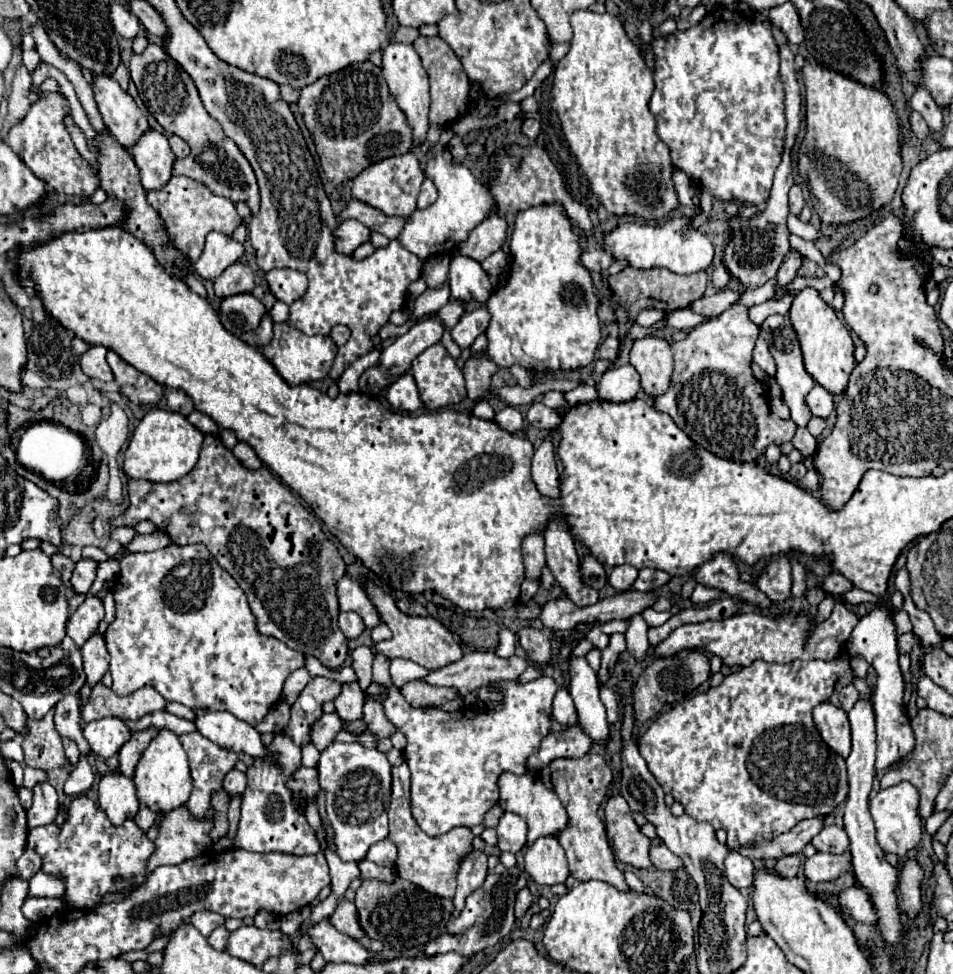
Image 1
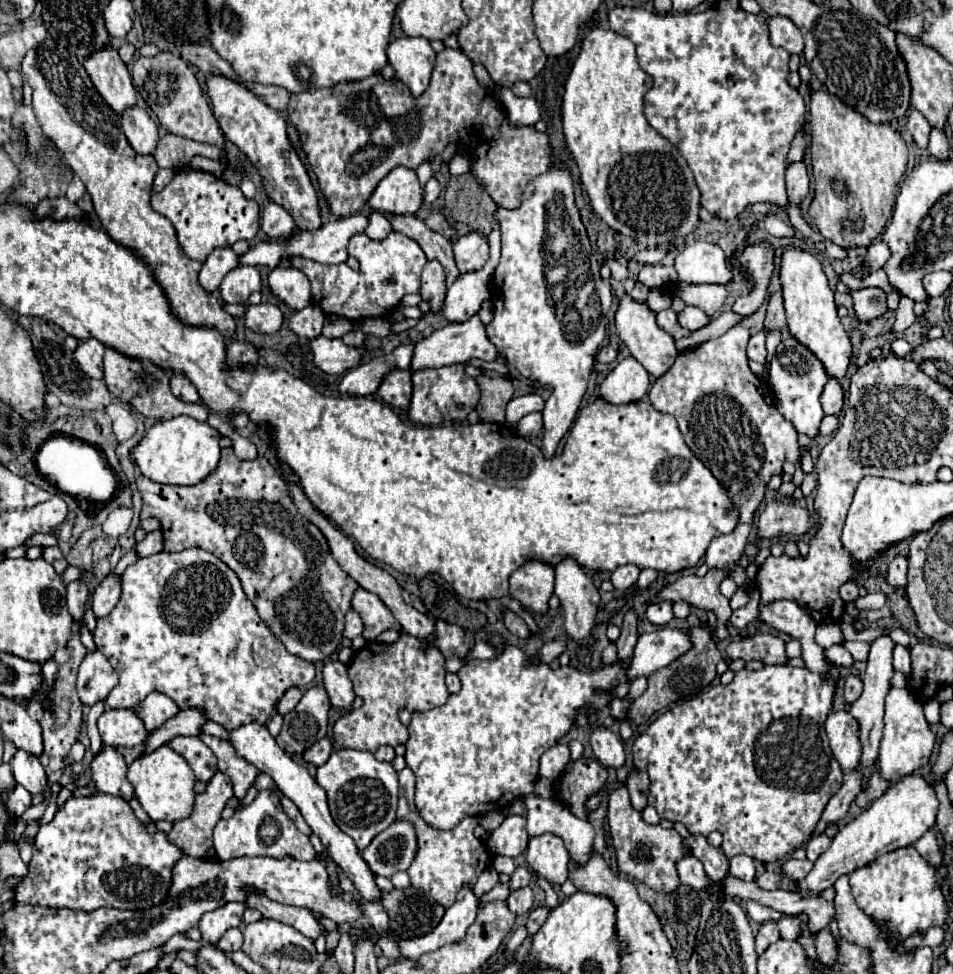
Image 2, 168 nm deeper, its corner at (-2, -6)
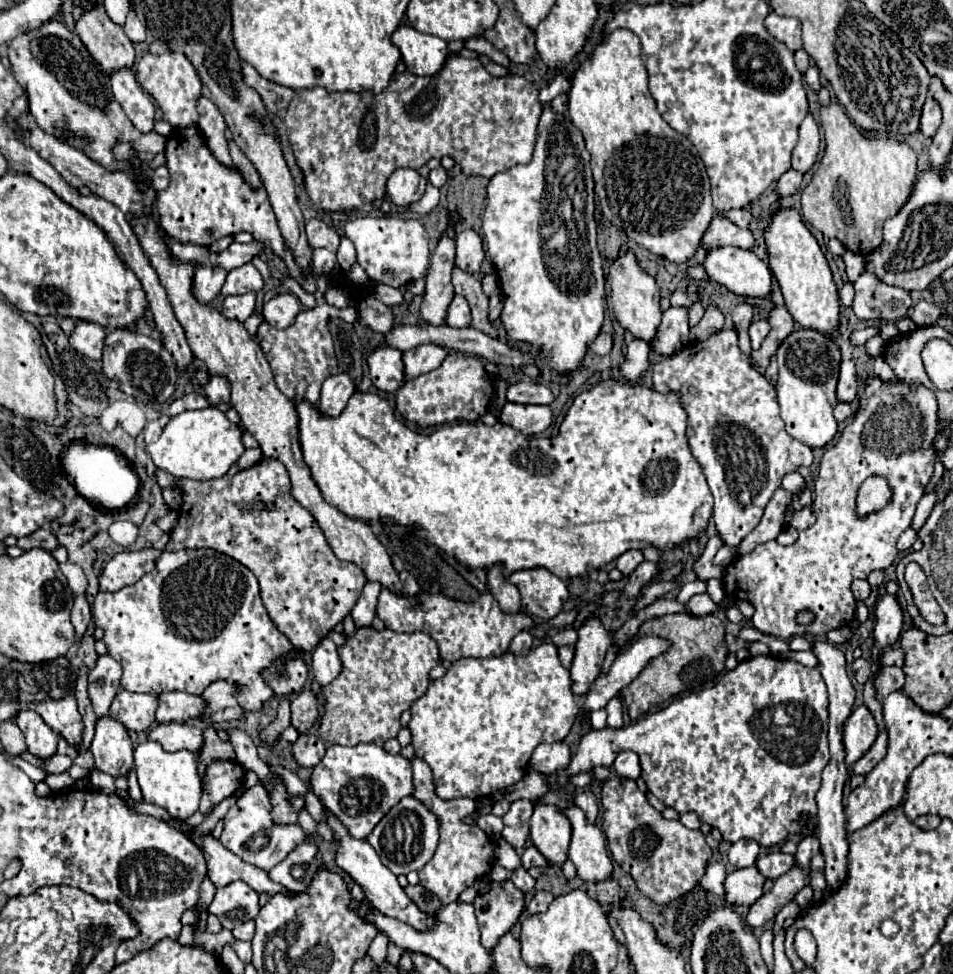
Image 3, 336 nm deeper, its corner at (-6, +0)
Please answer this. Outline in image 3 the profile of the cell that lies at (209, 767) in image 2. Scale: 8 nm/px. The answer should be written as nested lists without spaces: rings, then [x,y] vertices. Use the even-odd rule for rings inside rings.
[[[158,724],[148,732],[148,738],[162,744],[164,750],[168,752],[178,752],[178,750],[190,750],[198,754],[204,748],[204,734],[198,726],[192,724]]]

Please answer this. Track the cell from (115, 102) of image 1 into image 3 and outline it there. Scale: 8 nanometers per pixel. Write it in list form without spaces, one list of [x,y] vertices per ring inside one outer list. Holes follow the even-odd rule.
[[[102,4],[94,12],[86,12],[76,22],[76,30],[86,50],[102,66],[106,74],[114,74],[120,68],[132,68],[134,64],[134,46],[124,34],[122,26],[114,24]]]

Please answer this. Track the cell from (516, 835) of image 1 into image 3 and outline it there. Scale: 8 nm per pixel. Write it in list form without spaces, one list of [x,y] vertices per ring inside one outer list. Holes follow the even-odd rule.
[[[516,800],[512,802],[510,810],[502,816],[504,830],[502,838],[512,844],[514,848],[524,848],[526,840],[530,838],[530,816],[532,816],[532,802],[530,800]]]

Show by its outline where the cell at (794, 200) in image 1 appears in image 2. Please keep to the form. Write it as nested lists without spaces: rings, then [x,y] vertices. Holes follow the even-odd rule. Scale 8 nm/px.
[[[792,162],[786,170],[786,190],[788,200],[794,204],[800,204],[804,196],[808,194],[808,170],[806,162]]]

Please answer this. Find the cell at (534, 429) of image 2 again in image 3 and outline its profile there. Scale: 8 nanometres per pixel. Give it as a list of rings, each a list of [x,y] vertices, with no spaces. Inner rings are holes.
[[[506,402],[500,414],[500,420],[526,436],[534,436],[534,434],[544,432],[550,426],[552,412],[550,412],[550,406]]]

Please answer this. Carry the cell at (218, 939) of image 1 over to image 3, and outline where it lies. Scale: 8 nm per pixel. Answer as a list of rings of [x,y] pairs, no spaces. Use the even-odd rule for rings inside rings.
[[[246,922],[246,924],[238,926],[238,928],[234,928],[232,934],[234,934],[236,940],[252,940],[252,936],[254,936],[254,922]]]

